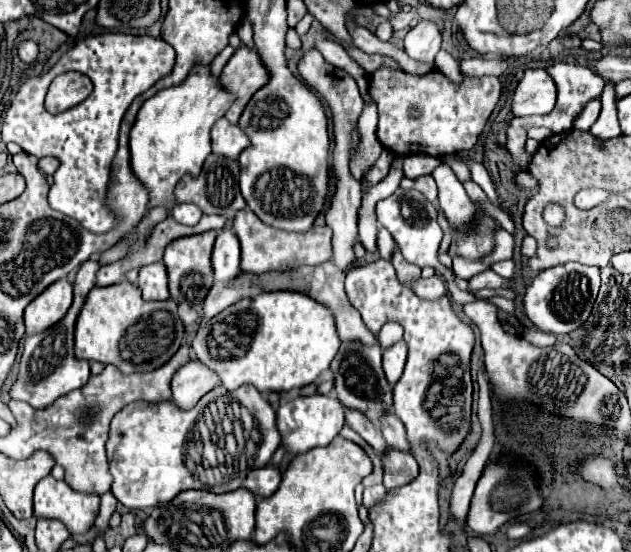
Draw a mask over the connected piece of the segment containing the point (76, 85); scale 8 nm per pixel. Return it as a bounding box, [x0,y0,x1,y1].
[45,72,93,114]

